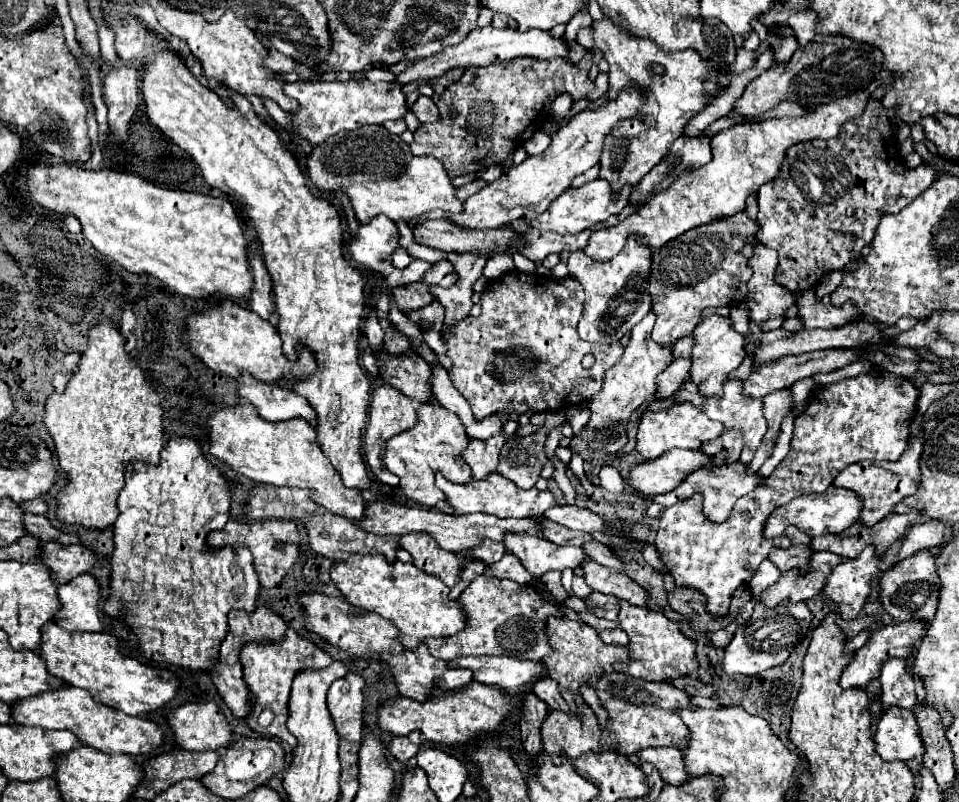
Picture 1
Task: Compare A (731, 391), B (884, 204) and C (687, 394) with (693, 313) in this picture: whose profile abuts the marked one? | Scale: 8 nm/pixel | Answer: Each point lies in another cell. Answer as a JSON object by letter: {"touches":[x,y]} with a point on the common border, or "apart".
{"A":"apart","B":{"touches":[759,227]},"C":"apart"}

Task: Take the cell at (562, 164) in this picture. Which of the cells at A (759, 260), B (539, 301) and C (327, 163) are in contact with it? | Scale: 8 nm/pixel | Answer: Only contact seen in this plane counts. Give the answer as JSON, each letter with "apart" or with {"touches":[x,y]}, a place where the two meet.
{"A":"apart","B":"apart","C":{"touches":[457,212]}}

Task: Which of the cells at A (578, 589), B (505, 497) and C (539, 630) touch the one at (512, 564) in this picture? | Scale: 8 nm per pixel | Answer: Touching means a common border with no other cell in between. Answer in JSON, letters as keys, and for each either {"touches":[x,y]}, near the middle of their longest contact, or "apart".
{"A":"apart","B":"apart","C":{"touches":[508,578]}}

